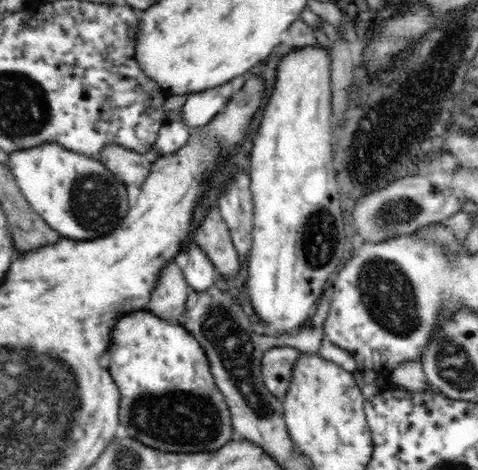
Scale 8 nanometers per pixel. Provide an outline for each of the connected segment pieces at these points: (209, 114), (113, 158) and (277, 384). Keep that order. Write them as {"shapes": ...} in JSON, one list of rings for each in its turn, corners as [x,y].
{"shapes":[[[[236,78],[223,85],[195,93],[188,93],[184,106],[182,106],[182,120],[188,126],[202,127],[226,106],[234,91],[242,88],[243,79]]],[[[106,145],[99,155],[102,164],[114,173],[124,186],[132,184],[140,188],[152,168],[144,153],[126,149],[122,145]]],[[[279,346],[269,348],[262,355],[261,372],[264,377],[264,387],[280,399],[290,390],[294,363],[300,358],[300,351],[292,347]]]]}

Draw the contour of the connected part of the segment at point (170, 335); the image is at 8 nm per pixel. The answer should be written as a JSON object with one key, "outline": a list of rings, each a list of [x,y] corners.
{"outline":[[[147,309],[123,314],[112,327],[107,352],[109,353],[108,358],[110,358],[108,373],[112,375],[118,391],[120,391],[120,412],[118,412],[120,425],[126,428],[126,432],[130,438],[140,440],[142,444],[158,448],[158,450],[164,450],[164,452],[210,452],[210,450],[218,450],[218,448],[223,447],[228,441],[232,440],[232,418],[228,405],[226,405],[226,399],[224,399],[224,395],[216,387],[216,382],[214,382],[212,373],[210,373],[210,366],[204,349],[196,338],[194,338],[194,335],[190,334],[182,324],[175,324],[160,319],[158,315],[151,313]]]}

